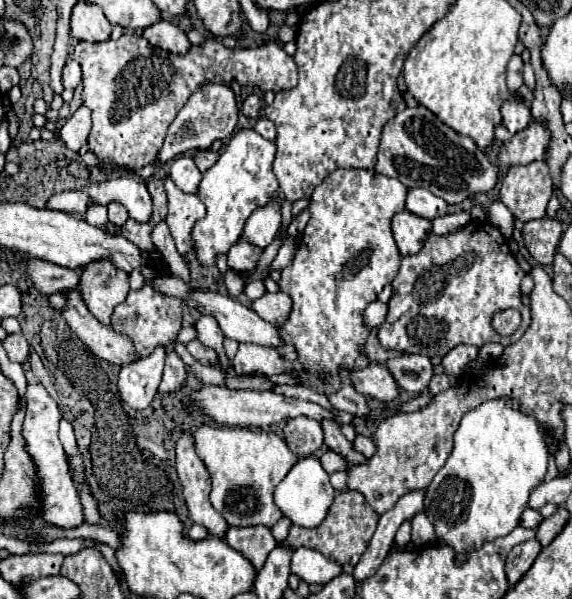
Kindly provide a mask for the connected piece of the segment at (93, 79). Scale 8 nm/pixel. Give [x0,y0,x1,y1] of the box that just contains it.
[73,33,297,171]

